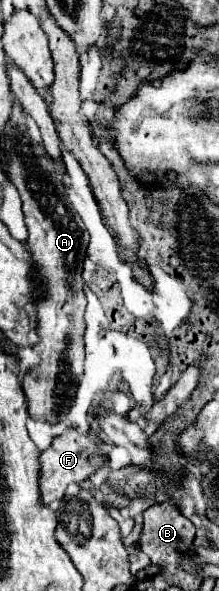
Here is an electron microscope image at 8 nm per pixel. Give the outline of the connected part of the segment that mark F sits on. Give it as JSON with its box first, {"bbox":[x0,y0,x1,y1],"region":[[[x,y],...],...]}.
{"bbox":[40,428,104,504],"region":[[[68,428],[62,436],[58,436],[52,446],[40,454],[40,500],[44,500],[44,504],[50,504],[62,498],[70,482],[82,482],[98,468],[102,468],[104,458],[96,454],[98,448],[98,444],[78,434],[74,428]]]}

